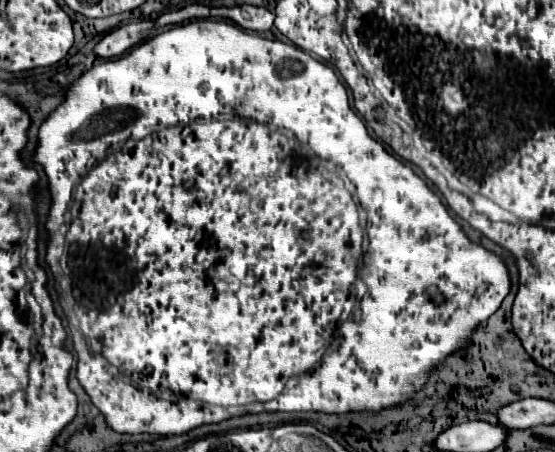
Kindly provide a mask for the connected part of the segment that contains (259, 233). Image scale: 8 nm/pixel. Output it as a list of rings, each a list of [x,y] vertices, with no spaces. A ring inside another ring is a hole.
[[[194,20],[194,22],[188,22],[188,24],[182,24],[182,26],[176,26],[176,28],[170,28],[154,38],[150,38],[148,42],[136,46],[132,52],[128,52],[126,56],[122,58],[116,58],[116,60],[108,60],[108,62],[102,62],[98,66],[92,66],[90,70],[86,70],[78,80],[74,80],[74,84],[70,84],[70,88],[66,90],[64,94],[64,102],[42,122],[40,130],[38,130],[38,144],[36,144],[36,150],[32,154],[32,162],[40,164],[46,178],[48,178],[48,190],[50,190],[50,200],[52,200],[52,206],[50,206],[50,212],[48,212],[48,220],[46,220],[46,234],[48,234],[48,248],[46,248],[46,266],[50,268],[50,272],[56,276],[54,278],[54,286],[58,290],[58,300],[60,300],[60,306],[62,310],[66,312],[66,316],[74,314],[76,320],[78,320],[78,330],[82,330],[82,336],[86,338],[86,342],[102,342],[102,356],[94,356],[90,354],[90,348],[80,340],[72,340],[72,346],[78,354],[78,364],[76,364],[76,378],[80,382],[80,386],[86,390],[86,394],[90,396],[90,402],[94,406],[98,406],[98,410],[102,412],[102,416],[106,418],[106,426],[118,434],[160,434],[160,436],[168,436],[168,434],[184,434],[184,432],[190,432],[192,428],[196,426],[202,426],[202,424],[214,424],[214,422],[222,422],[226,418],[232,418],[232,416],[240,416],[240,414],[246,414],[246,406],[248,404],[254,404],[254,402],[267,402],[263,403],[264,410],[268,412],[324,412],[324,414],[350,414],[350,412],[380,412],[384,408],[392,408],[396,404],[402,404],[406,400],[410,400],[416,392],[420,392],[426,382],[432,378],[432,372],[446,360],[446,356],[458,352],[458,350],[466,350],[472,342],[472,334],[474,330],[478,328],[478,324],[482,324],[486,318],[490,318],[502,304],[502,300],[506,298],[506,294],[510,292],[510,276],[508,276],[508,270],[504,266],[504,262],[488,252],[486,248],[470,242],[466,238],[466,234],[462,232],[462,228],[458,226],[458,222],[448,214],[446,206],[442,204],[442,200],[428,188],[428,184],[416,176],[412,172],[410,166],[406,166],[404,162],[400,162],[398,158],[394,158],[392,154],[386,154],[384,146],[378,144],[378,140],[372,140],[362,118],[348,106],[348,94],[346,94],[346,88],[342,86],[342,82],[338,80],[338,76],[334,74],[334,70],[322,62],[318,62],[316,58],[312,58],[308,52],[300,50],[298,46],[294,44],[284,44],[284,42],[278,42],[278,40],[268,40],[268,38],[260,38],[260,36],[254,36],[254,34],[248,34],[248,32],[242,32],[242,28],[234,26],[234,24],[228,24],[228,22],[216,22],[216,20]],[[336,164],[338,168],[342,170],[348,170],[348,178],[352,182],[352,186],[356,188],[356,196],[360,200],[360,204],[364,206],[364,210],[368,212],[368,252],[364,254],[362,252],[362,226],[358,222],[358,206],[352,198],[352,194],[346,190],[344,186],[344,180],[336,174],[336,166],[330,166]],[[360,276],[360,280],[366,282],[368,286],[368,296],[362,298],[360,302],[360,310],[356,312],[354,320],[350,320],[350,314],[352,314],[352,308],[354,308],[354,300],[356,300],[356,290],[354,290],[354,282],[356,278]]]

